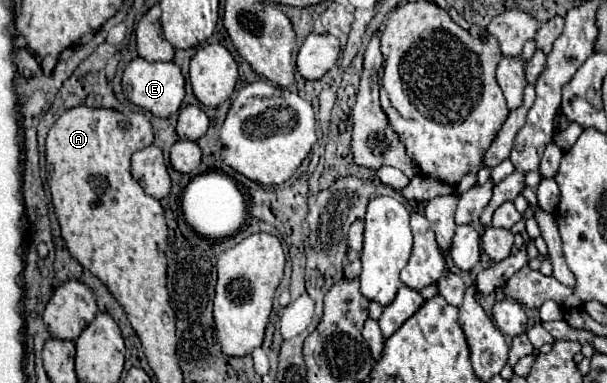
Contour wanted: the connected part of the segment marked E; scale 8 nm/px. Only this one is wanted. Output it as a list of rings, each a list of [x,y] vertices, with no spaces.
[[[138,57],[124,69],[122,93],[130,103],[134,103],[144,111],[150,111],[154,117],[170,117],[180,109],[180,103],[184,99],[184,77],[180,73],[180,67],[172,61],[148,63],[146,59]]]

